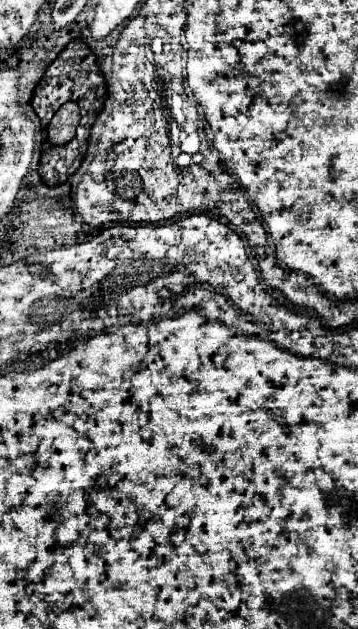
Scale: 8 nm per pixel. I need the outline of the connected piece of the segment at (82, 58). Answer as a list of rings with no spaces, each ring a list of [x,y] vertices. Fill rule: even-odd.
[[[74,39],[58,57],[56,61],[48,67],[46,75],[42,77],[40,85],[34,91],[34,99],[32,99],[32,107],[36,111],[36,115],[42,121],[42,127],[46,127],[52,119],[52,115],[68,101],[78,103],[80,107],[80,115],[82,117],[90,117],[90,113],[100,113],[106,101],[106,81],[100,73],[98,67],[98,59],[96,55],[80,41]]]

